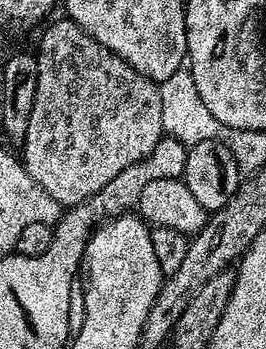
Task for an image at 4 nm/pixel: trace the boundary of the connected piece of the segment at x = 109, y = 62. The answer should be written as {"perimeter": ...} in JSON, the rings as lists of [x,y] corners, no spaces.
{"perimeter":[[[69,18],[61,19],[55,24],[47,23],[41,29],[42,37],[36,47],[36,98],[32,102],[32,118],[28,118],[26,136],[20,142],[20,159],[28,174],[32,174],[32,178],[40,182],[58,204],[73,206],[92,198],[96,190],[108,186],[108,182],[112,182],[112,178],[127,166],[132,166],[132,162],[148,158],[164,133],[158,84],[96,42],[96,38],[88,35],[79,24]]]}

